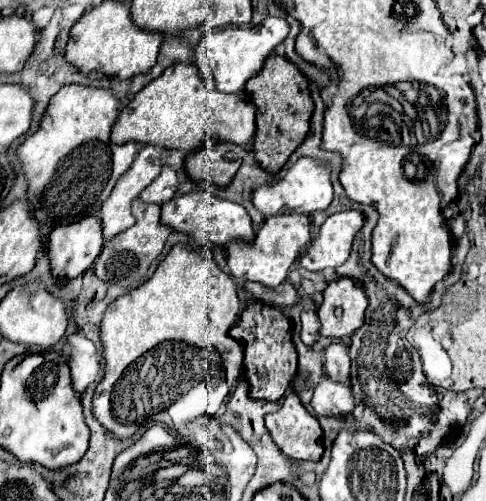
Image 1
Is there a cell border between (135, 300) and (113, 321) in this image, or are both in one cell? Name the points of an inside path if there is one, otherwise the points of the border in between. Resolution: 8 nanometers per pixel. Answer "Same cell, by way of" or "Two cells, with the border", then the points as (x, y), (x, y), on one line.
Same cell, by way of (125, 310)

